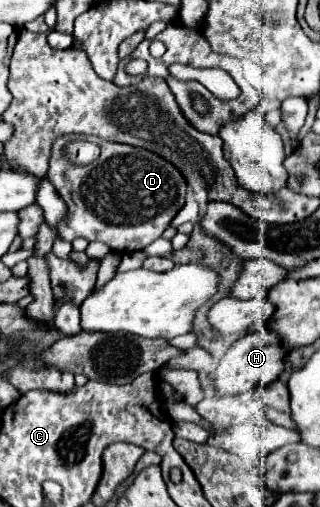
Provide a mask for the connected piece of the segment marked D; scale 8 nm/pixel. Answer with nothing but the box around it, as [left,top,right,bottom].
[46,136,186,254]

